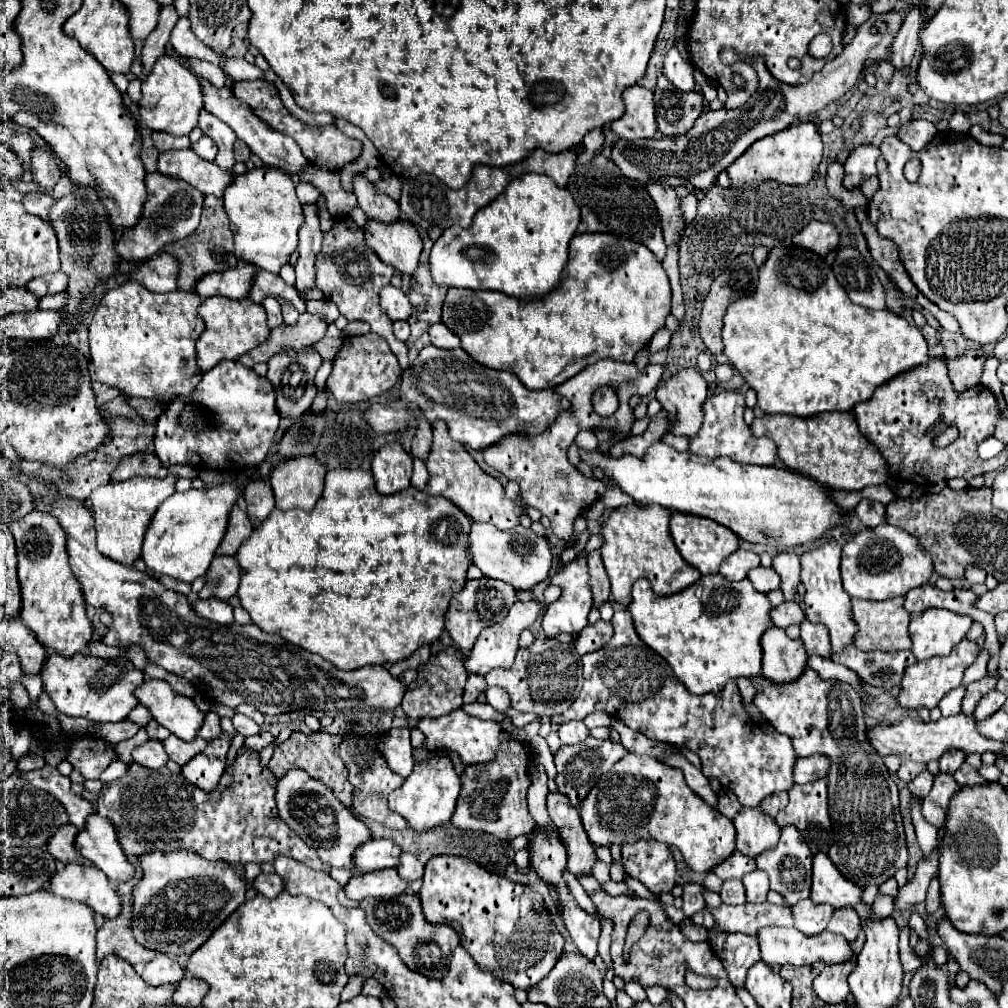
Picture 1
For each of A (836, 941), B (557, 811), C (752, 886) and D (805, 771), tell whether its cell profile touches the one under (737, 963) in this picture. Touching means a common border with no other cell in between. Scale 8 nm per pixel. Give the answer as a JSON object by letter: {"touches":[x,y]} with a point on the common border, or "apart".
{"A":{"touches":[759,947]},"B":"apart","C":"apart","D":"apart"}

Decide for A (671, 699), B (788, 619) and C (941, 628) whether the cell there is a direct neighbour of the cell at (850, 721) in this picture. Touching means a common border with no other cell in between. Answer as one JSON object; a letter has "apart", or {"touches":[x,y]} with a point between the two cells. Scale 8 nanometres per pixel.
{"A":{"touches":[790,740]},"B":"apart","C":"apart"}

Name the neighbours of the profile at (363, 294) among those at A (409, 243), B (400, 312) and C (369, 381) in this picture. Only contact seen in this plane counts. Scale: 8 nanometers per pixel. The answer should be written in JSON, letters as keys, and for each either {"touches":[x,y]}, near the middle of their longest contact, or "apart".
{"A":{"touches":[376,253]},"B":{"touches":[379,304]},"C":{"touches":[389,347]}}

